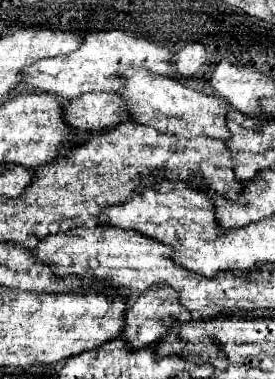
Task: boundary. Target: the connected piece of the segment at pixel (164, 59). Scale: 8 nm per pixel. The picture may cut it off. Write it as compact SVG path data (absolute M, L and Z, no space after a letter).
M107 30L107 32L91 32L87 34L85 42L67 56L45 58L35 66L25 70L25 84L33 86L39 92L57 94L63 100L79 98L85 92L119 92L125 86L123 78L119 76L121 66L139 66L163 76L177 76L177 68L171 62L173 52L157 42L147 38L139 38L133 34L125 34L121 30Z

